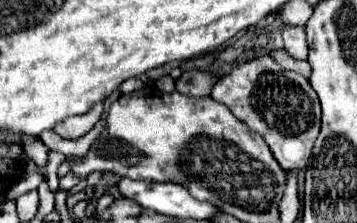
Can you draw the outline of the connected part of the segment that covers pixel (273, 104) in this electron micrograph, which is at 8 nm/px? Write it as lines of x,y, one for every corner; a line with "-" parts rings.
257,57
219,79
211,91
211,97
227,105
239,121
261,133
283,169
299,171
307,165
321,127
321,105
317,93
303,75
285,71
271,57

